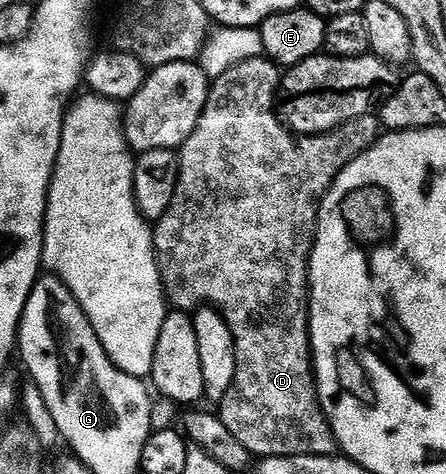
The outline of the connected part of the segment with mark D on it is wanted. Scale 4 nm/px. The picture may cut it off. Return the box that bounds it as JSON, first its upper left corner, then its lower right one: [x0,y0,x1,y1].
[154,55,381,458]

